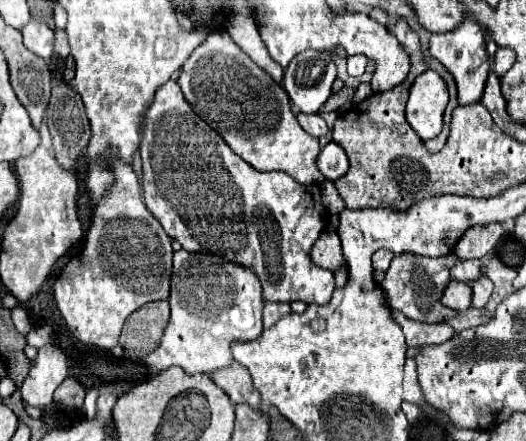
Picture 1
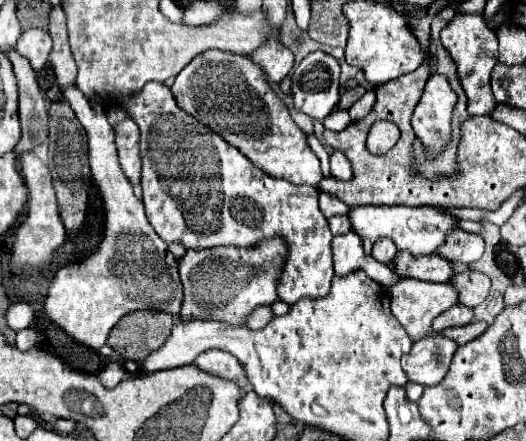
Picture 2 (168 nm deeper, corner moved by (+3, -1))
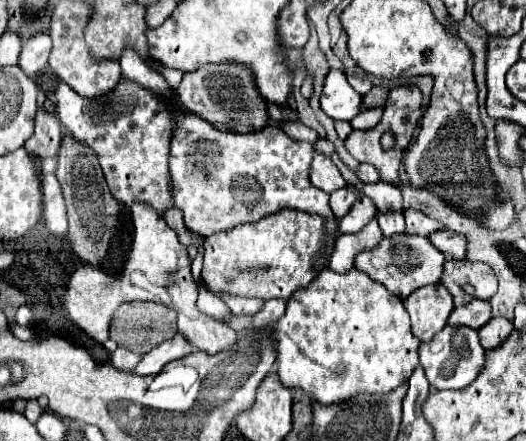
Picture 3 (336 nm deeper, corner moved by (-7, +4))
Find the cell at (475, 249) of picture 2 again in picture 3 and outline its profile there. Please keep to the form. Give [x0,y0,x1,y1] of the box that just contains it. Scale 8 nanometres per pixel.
[428,229,466,259]

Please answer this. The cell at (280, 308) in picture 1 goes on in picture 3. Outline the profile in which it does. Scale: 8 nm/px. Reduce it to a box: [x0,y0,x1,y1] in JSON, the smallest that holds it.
[216,293,264,315]

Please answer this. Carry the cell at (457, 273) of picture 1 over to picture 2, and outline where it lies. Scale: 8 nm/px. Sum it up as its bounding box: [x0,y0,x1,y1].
[394,254,454,282]

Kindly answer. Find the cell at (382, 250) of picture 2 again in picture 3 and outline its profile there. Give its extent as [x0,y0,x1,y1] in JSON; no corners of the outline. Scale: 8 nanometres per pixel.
[378,211,406,237]

